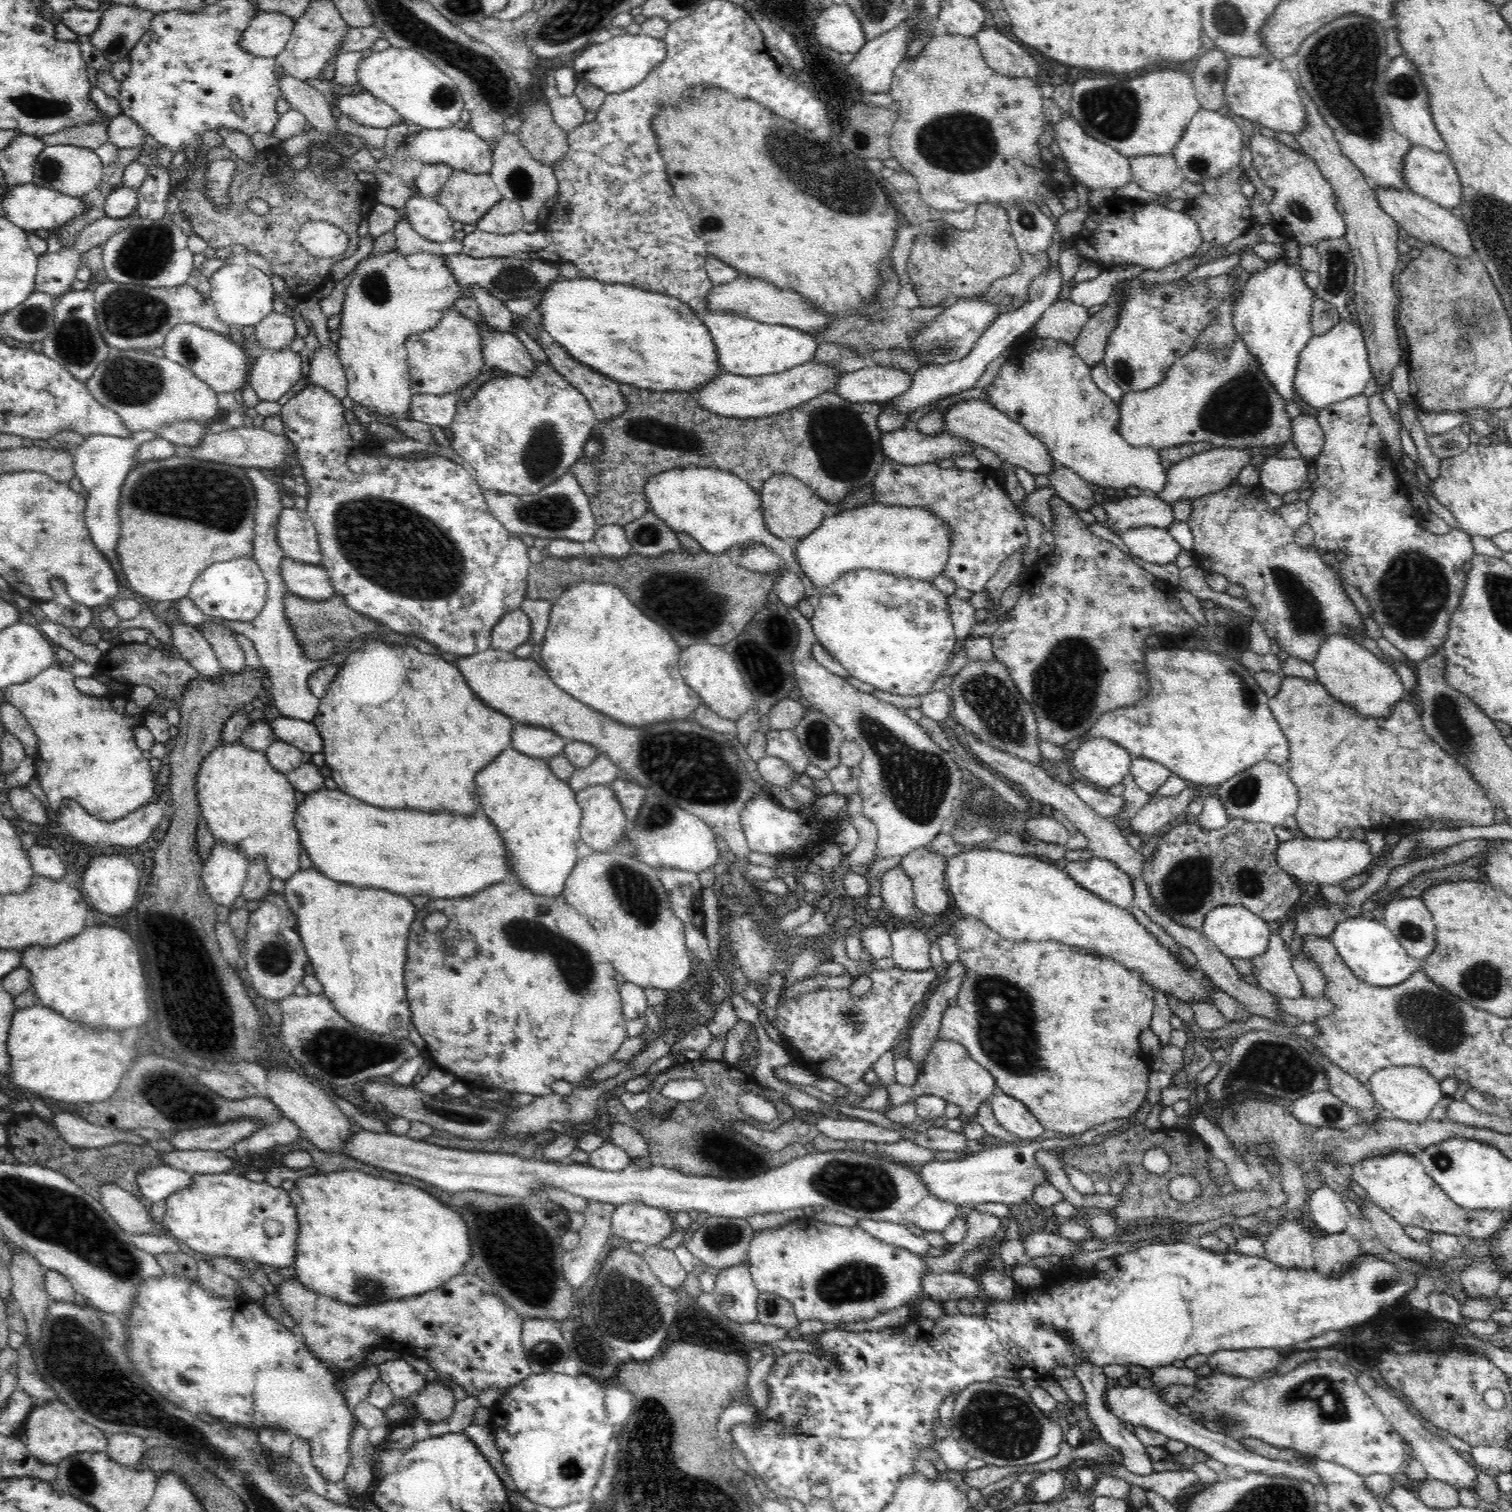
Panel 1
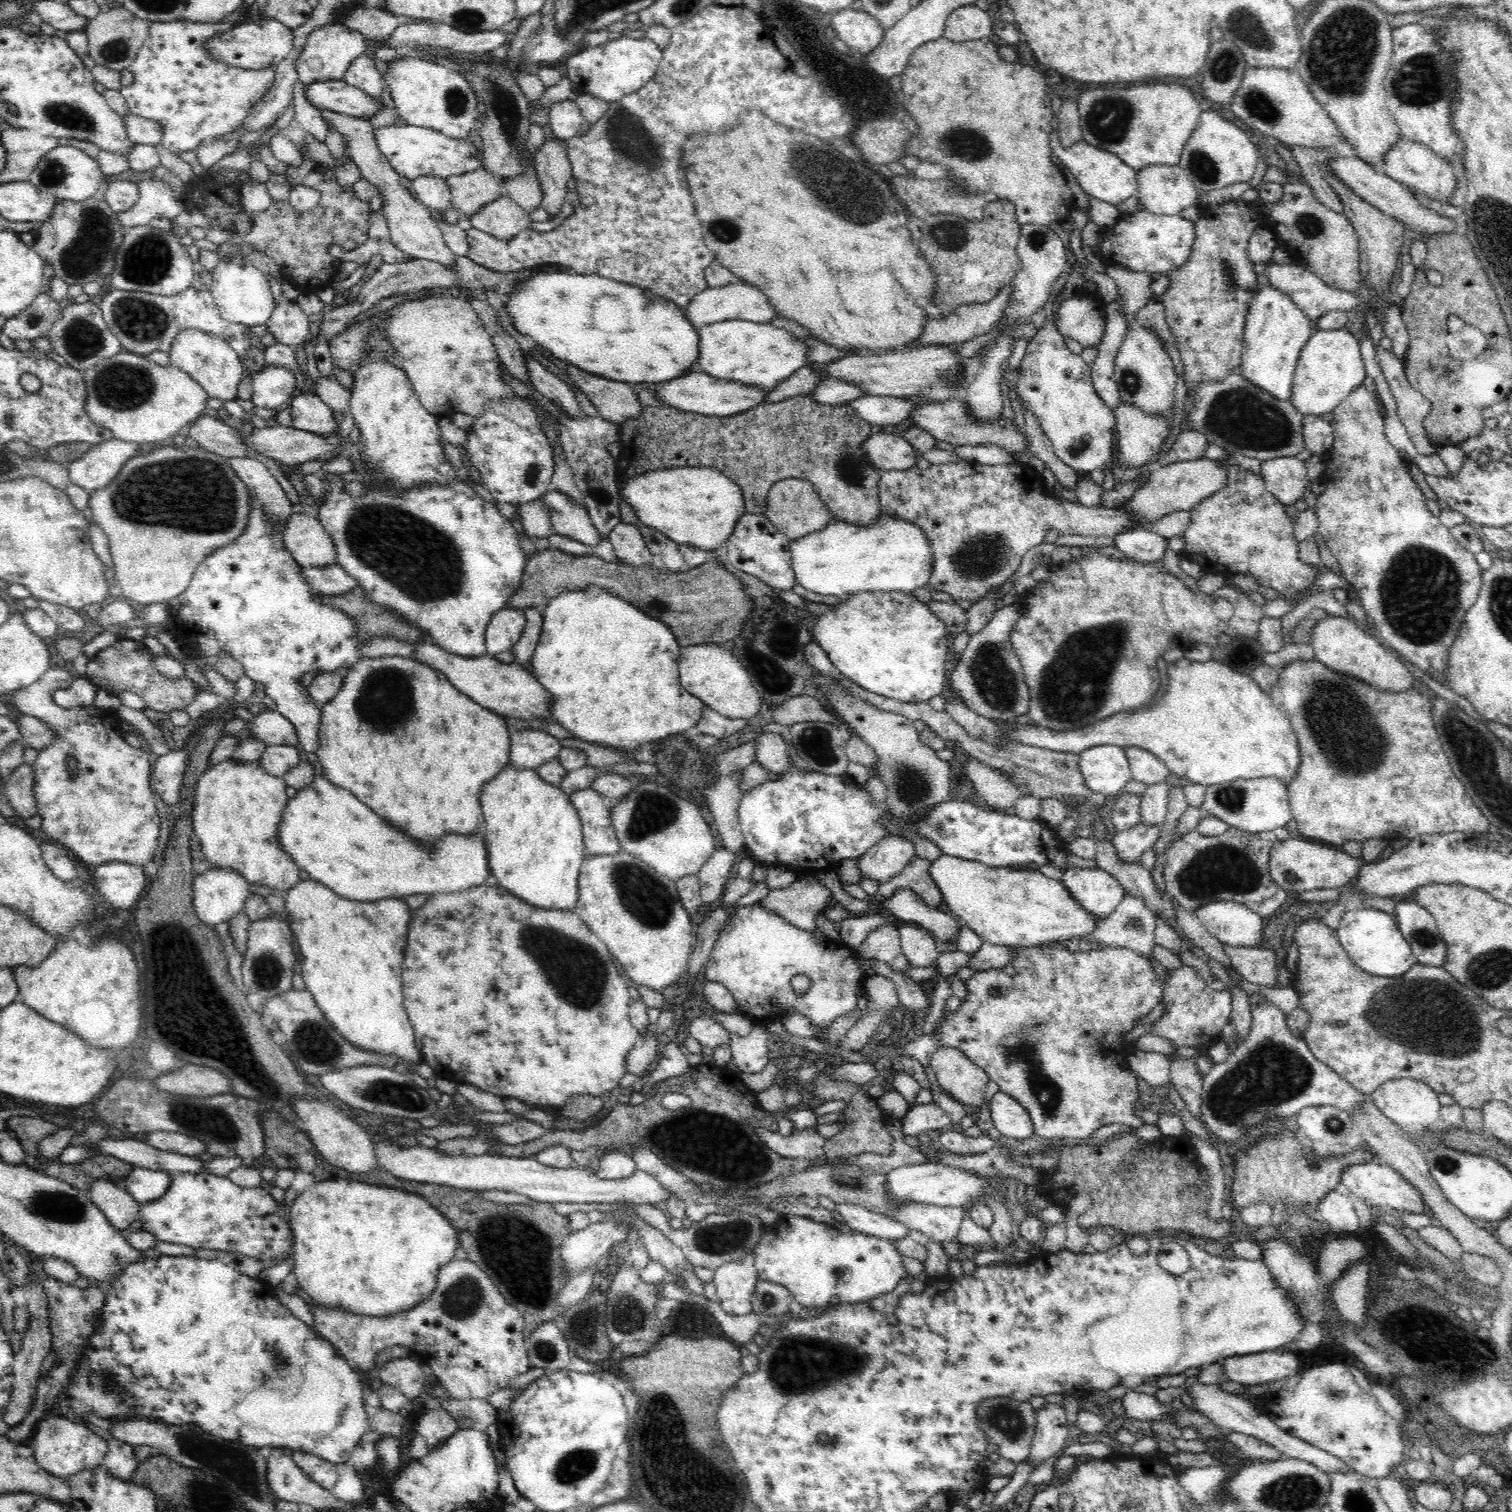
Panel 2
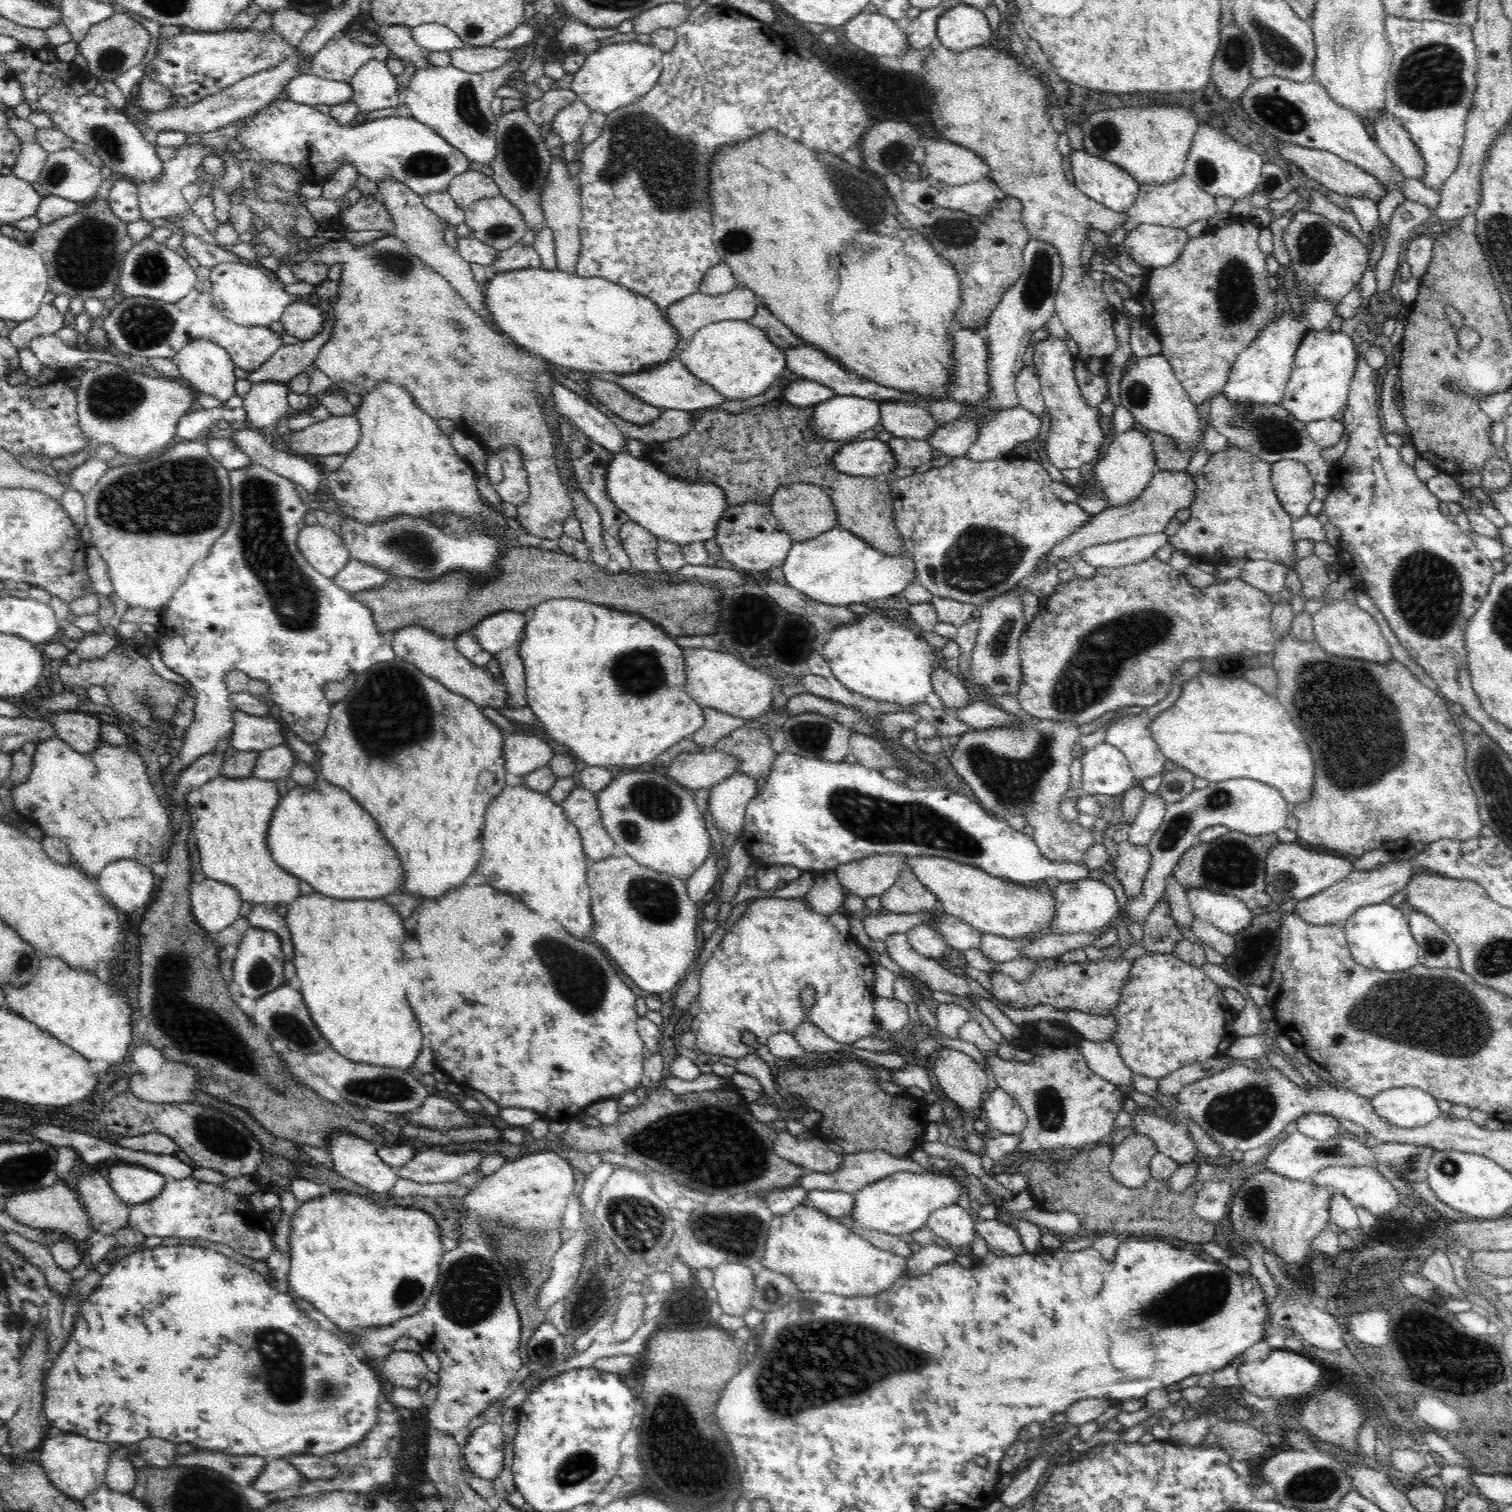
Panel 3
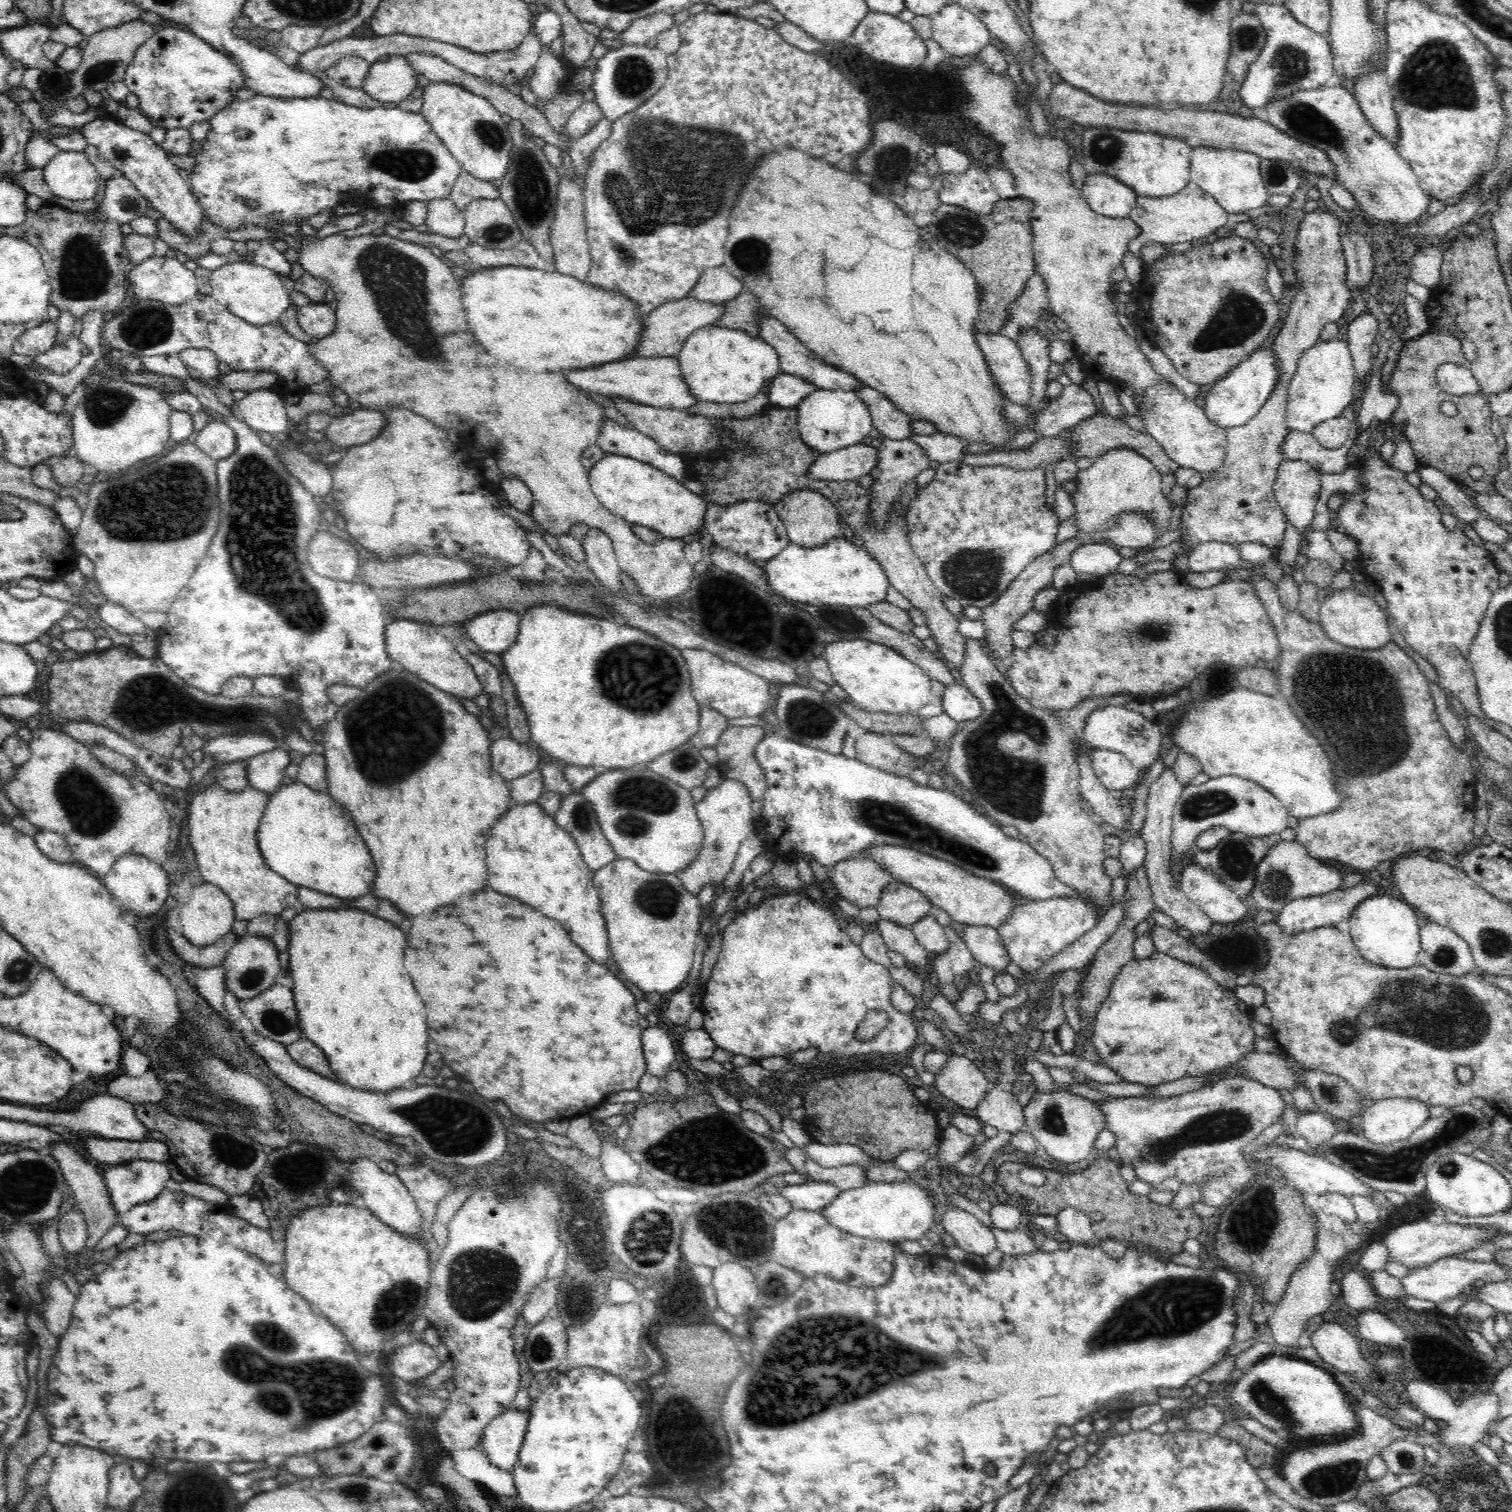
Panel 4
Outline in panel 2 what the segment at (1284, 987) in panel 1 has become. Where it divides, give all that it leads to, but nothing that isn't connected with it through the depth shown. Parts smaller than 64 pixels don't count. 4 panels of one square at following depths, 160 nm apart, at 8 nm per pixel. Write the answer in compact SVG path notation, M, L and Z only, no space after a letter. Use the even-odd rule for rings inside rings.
M1222 943L1222 949L1230 957L1230 968L1237 970L1247 985L1252 988L1277 984L1278 954L1264 948L1235 948Z

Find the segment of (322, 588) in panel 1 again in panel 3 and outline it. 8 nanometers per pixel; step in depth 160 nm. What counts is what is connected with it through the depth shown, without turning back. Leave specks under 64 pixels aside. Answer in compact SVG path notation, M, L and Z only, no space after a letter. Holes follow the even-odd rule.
M351 558L349 564L344 566L334 578L336 585L348 589L352 593L364 592L376 586L382 586L388 580L394 580L390 573Z

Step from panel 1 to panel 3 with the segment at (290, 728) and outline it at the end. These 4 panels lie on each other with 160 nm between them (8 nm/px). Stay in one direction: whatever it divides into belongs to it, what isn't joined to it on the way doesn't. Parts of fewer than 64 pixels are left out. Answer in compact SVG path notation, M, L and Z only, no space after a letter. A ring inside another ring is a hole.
M232 707L234 726L229 744L238 752L262 751L284 742L283 721L274 713L254 716Z

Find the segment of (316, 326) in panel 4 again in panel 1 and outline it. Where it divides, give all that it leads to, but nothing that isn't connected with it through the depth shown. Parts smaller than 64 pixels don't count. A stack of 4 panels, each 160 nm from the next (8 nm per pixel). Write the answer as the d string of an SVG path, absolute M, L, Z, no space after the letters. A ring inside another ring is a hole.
M272 311L266 318L263 318L255 326L255 338L257 341L253 345L256 350L272 349L274 351L288 348L289 344L294 342L296 338L296 322L290 317L289 312L281 314L280 312Z

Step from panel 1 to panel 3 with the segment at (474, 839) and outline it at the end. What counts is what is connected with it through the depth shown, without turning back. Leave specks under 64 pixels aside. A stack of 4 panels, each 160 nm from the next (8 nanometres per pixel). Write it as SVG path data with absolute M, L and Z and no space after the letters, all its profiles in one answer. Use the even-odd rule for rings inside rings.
M283 721L284 742L282 746L288 747L296 758L308 763L316 771L316 783L312 785L296 785L284 797L280 797L275 806L274 814L268 826L267 845L272 858L286 872L297 876L301 881L307 882L324 894L326 897L355 901L356 899L382 899L402 886L402 864L396 858L396 852L390 848L390 844L384 840L384 836L378 830L378 824L372 816L368 816L362 806L354 800L354 797L329 782L324 780L320 768L320 759L316 757L315 751L310 743L305 743L290 729L287 722Z

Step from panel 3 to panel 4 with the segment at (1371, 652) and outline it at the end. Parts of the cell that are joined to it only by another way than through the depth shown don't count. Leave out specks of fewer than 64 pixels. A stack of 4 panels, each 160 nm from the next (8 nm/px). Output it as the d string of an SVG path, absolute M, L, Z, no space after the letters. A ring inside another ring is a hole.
M1354 586L1347 587L1343 590L1330 591L1328 597L1320 604L1319 622L1322 629L1330 639L1349 647L1360 649L1379 649L1382 648L1392 638L1390 627L1388 627L1388 618L1384 610L1370 596L1356 592Z

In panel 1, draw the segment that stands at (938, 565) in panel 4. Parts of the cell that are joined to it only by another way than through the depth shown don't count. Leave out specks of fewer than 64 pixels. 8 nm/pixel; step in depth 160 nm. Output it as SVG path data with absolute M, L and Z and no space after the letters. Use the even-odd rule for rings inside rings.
M938 463L902 466L883 464L875 477L876 503L886 506L923 506L941 518L951 530L951 546L945 574L956 588L982 592L998 568L1024 544L1028 532L1022 513L1012 503L1007 490L995 477L994 470L966 470L958 467L941 468ZM1151 494L1124 496L1118 502L1101 500L1107 512L1107 526L1118 535L1138 526L1168 529L1174 522L1172 507Z

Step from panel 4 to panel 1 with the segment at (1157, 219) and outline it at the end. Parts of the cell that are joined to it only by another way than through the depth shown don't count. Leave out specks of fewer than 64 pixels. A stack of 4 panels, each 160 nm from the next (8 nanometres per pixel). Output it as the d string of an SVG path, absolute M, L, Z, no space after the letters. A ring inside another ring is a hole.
M1148 154L1130 158L1132 182L1159 197L1176 190L1185 178L1173 154Z

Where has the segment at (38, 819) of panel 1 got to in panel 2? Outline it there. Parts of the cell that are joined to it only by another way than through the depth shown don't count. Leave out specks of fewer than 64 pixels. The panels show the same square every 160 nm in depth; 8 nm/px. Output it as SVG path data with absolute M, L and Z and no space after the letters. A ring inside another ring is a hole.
M22 763L2 783L2 792L10 801L16 814L24 819L37 814L33 786L35 783L33 765Z

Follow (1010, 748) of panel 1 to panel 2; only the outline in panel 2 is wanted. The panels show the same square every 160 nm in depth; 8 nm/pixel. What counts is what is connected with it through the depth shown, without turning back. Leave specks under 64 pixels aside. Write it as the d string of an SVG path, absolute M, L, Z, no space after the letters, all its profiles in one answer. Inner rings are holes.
M1008 600L1002 608L996 609L990 622L971 636L950 675L951 686L958 698L974 712L999 725L1013 723L1016 716L1027 714L1031 702L1020 659L1016 657L1010 643L1010 630L1020 618L1020 605Z

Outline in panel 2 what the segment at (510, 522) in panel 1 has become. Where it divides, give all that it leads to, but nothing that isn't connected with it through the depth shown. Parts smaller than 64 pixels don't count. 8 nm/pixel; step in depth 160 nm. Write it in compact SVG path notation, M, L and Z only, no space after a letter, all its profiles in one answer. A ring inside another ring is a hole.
M552 490L542 496L550 509L552 530L556 534L570 537L594 548L601 540L585 506L576 504L568 495Z

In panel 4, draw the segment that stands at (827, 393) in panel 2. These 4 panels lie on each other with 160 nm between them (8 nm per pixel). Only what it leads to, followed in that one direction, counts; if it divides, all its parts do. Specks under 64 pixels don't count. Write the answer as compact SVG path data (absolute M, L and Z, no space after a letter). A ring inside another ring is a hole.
M780 371L766 386L765 391L771 406L796 407L802 397L814 392L817 386L796 375Z

